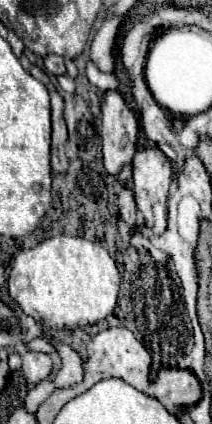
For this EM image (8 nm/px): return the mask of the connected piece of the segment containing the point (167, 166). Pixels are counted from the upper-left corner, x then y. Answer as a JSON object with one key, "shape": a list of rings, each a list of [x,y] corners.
{"shape":[[[157,148],[139,150],[133,158],[133,194],[137,208],[141,210],[145,224],[155,234],[161,234],[167,226],[167,192],[171,184],[173,168],[169,158]]]}

